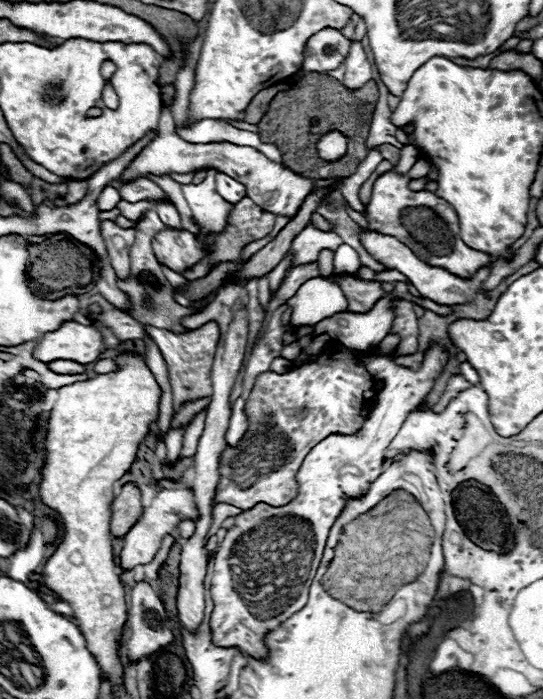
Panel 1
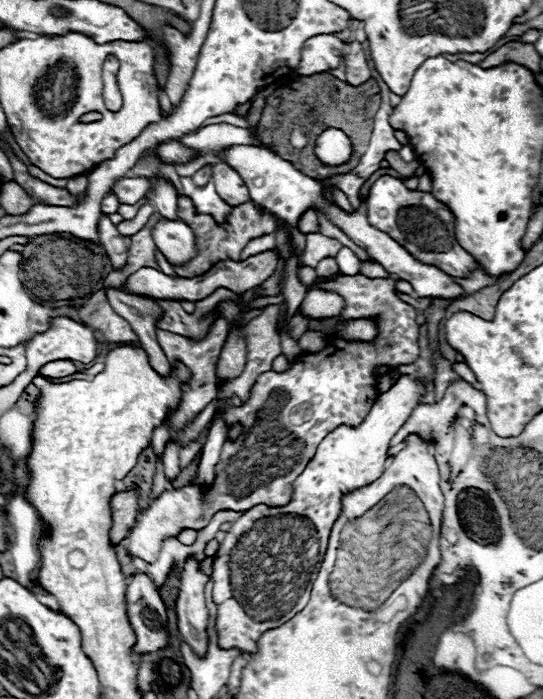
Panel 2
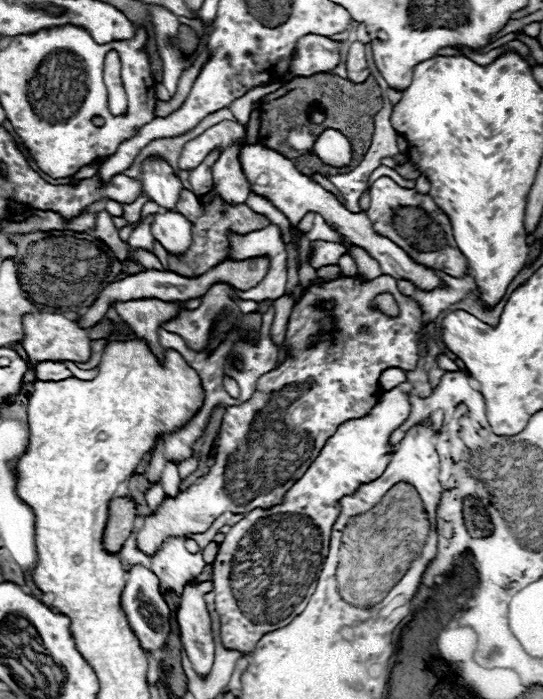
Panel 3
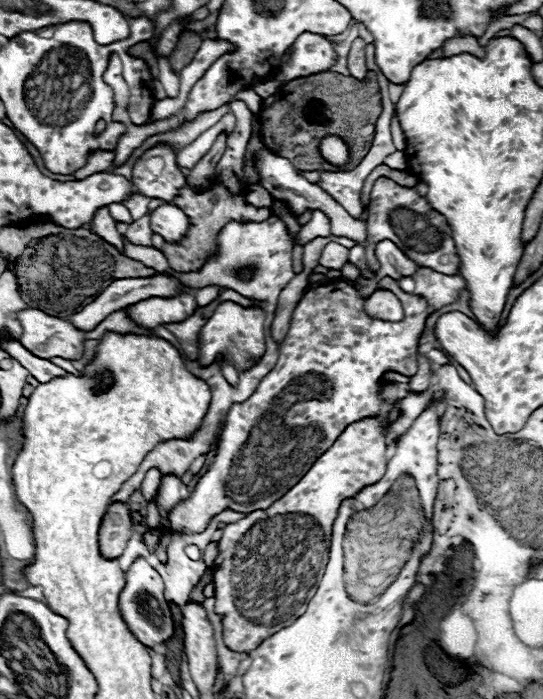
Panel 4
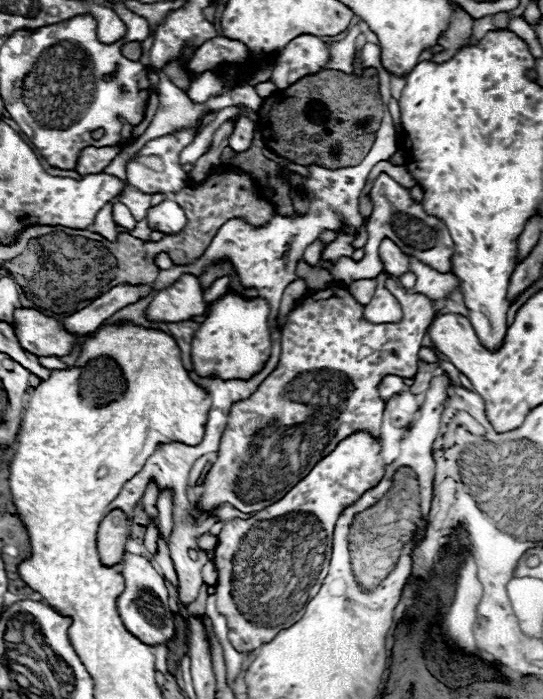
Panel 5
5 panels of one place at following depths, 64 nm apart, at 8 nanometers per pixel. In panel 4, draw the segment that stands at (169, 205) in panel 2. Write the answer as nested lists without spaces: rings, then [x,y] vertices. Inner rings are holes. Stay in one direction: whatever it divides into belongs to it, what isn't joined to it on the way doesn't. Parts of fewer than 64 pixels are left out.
[[[156,144],[148,148],[134,164],[132,168],[132,180],[136,190],[150,198],[160,198],[162,202],[172,202],[180,188],[186,186],[186,178],[180,172],[180,166],[176,162],[176,154],[168,144]],[[158,158],[160,174],[154,176],[148,170],[148,160]]]

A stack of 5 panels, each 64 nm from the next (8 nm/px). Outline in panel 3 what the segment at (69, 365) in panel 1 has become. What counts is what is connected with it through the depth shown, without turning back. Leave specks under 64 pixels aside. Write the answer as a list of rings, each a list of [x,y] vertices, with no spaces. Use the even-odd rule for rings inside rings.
[[[38,362],[36,364],[36,378],[38,380],[64,380],[70,378],[70,370],[62,362]]]

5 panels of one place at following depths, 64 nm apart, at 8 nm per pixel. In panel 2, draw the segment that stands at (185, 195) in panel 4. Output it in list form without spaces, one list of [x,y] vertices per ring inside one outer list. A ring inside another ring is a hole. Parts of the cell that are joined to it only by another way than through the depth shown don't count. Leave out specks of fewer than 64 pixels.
[[[182,194],[178,200],[178,214],[182,214],[182,220],[192,228],[192,232],[196,236],[196,248],[198,248],[198,254],[190,262],[186,262],[182,266],[174,266],[174,272],[178,276],[200,276],[200,274],[208,272],[208,268],[212,268],[212,264],[218,264],[220,260],[240,258],[238,256],[240,248],[252,236],[262,236],[264,232],[274,232],[274,218],[270,214],[260,214],[252,202],[234,206],[228,220],[224,224],[218,224],[210,214],[198,214],[194,202]]]

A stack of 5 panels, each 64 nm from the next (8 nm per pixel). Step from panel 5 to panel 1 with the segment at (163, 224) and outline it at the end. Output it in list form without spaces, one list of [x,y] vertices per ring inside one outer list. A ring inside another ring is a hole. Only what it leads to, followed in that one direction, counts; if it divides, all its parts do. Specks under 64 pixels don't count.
[[[168,226],[154,236],[152,250],[156,258],[174,272],[184,272],[204,256],[204,248],[196,234]]]

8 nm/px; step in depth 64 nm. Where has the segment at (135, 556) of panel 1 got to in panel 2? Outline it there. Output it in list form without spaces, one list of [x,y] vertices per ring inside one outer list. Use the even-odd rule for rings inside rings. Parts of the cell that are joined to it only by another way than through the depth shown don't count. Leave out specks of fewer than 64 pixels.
[[[362,274],[356,276],[336,276],[328,282],[318,284],[324,290],[338,292],[344,298],[344,308],[340,312],[342,320],[358,320],[368,318],[376,320],[378,324],[378,336],[370,342],[362,340],[338,340],[336,344],[328,344],[320,352],[314,354],[302,354],[296,358],[288,370],[284,372],[264,372],[258,376],[250,398],[240,406],[232,406],[226,410],[224,420],[228,426],[242,424],[240,436],[230,442],[226,440],[220,452],[220,462],[216,464],[216,478],[210,488],[204,486],[184,486],[180,490],[166,490],[162,492],[148,510],[144,510],[138,518],[138,524],[130,530],[130,552],[146,562],[154,562],[160,550],[160,544],[166,536],[178,536],[180,530],[192,528],[192,530],[204,530],[212,516],[218,510],[234,510],[234,512],[246,512],[248,508],[254,508],[258,504],[266,506],[284,506],[288,504],[292,496],[292,484],[302,474],[306,464],[316,454],[318,444],[322,442],[328,432],[336,430],[340,424],[360,424],[368,410],[374,406],[378,398],[376,388],[376,368],[378,366],[400,366],[400,364],[412,364],[418,358],[418,330],[416,324],[416,310],[398,298],[396,294],[396,280],[394,278],[366,278]]]

